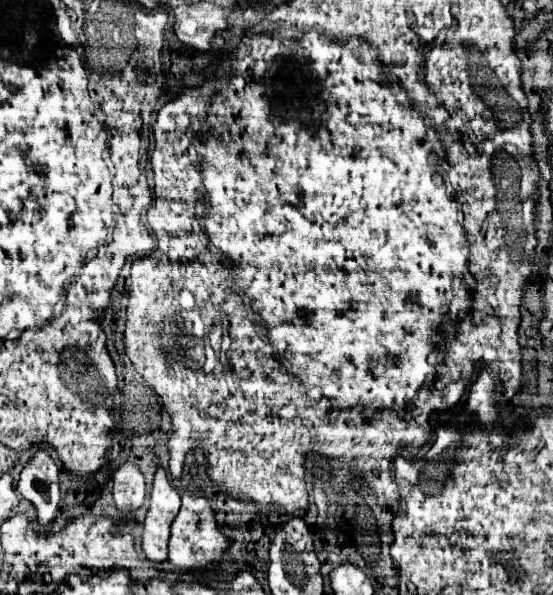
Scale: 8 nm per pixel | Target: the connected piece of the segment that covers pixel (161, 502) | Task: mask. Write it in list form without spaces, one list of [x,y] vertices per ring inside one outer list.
[[[160,467],[154,477],[142,533],[142,551],[150,561],[160,563],[168,559],[170,527],[178,511],[180,511],[180,495],[170,485],[166,471]]]

